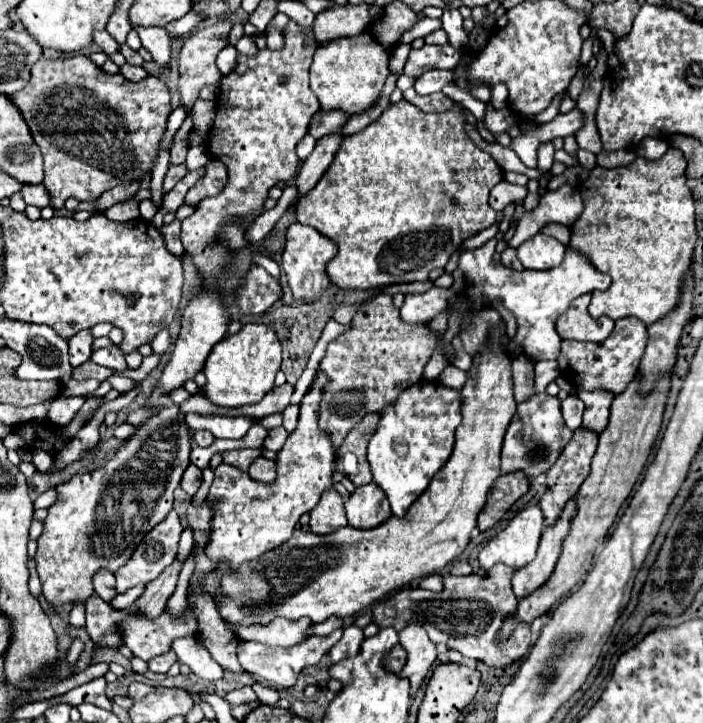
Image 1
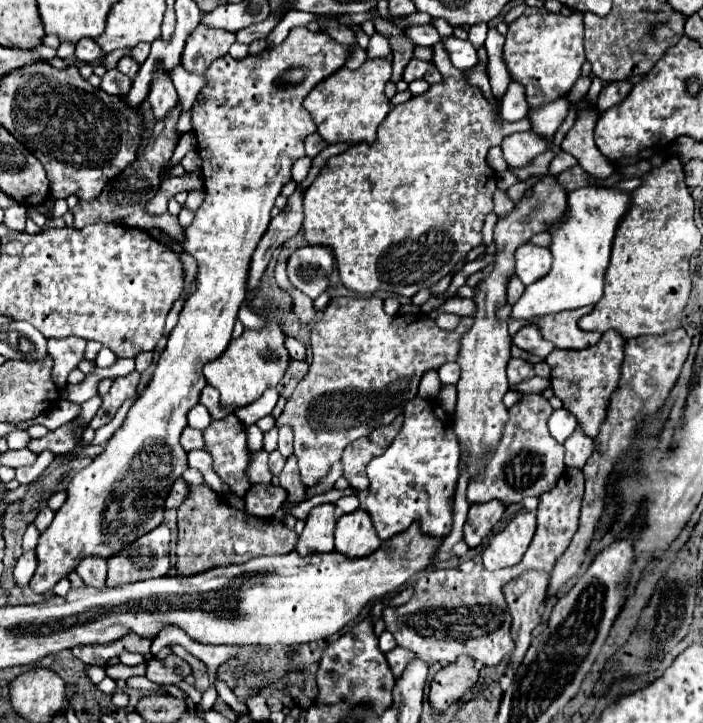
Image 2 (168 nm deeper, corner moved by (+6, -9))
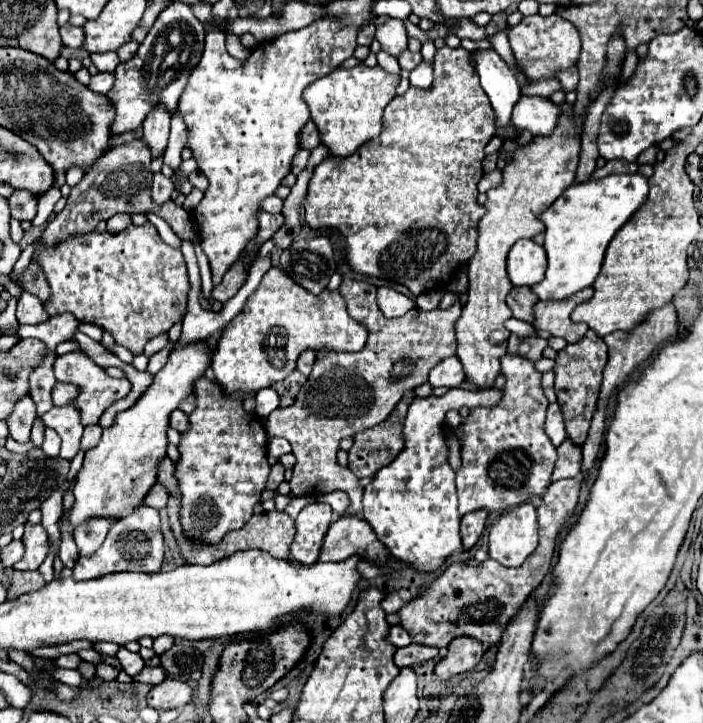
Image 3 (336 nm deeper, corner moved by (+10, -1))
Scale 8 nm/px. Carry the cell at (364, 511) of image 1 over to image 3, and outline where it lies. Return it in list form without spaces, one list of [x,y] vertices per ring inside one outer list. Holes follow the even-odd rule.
[[[347,514],[329,526],[319,560],[339,562],[353,554],[359,554],[367,560],[375,560],[379,564],[387,560],[387,550],[373,534],[369,522],[361,520],[357,514]]]

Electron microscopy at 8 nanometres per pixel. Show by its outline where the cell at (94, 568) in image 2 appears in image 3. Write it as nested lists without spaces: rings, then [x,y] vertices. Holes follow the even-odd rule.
[[[85,522],[85,526],[81,526],[81,530],[77,530],[73,534],[75,544],[79,548],[79,556],[91,556],[93,552],[97,552],[97,548],[101,548],[107,530],[109,530],[111,522]]]

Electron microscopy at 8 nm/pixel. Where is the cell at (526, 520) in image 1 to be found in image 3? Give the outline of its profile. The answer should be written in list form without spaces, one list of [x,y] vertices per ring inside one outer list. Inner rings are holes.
[[[531,502],[505,512],[489,530],[489,558],[503,566],[521,566],[537,548],[537,516]]]

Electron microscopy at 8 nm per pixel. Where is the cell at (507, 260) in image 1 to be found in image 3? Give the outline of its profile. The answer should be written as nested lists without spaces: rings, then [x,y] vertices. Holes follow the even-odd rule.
[[[515,286],[509,294],[507,294],[507,304],[513,312],[515,318],[525,320],[525,322],[533,322],[533,304],[537,302],[537,298],[533,298],[531,288],[525,286]]]

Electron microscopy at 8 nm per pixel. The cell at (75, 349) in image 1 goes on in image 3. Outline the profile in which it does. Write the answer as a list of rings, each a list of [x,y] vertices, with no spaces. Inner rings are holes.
[[[69,352],[69,354],[57,356],[53,368],[55,368],[55,378],[59,382],[71,382],[71,384],[77,384],[77,386],[81,384],[81,394],[73,404],[81,410],[83,426],[97,424],[101,414],[105,412],[105,408],[109,408],[115,400],[123,398],[131,390],[131,382],[127,378],[111,378],[111,376],[107,376],[105,370],[99,368],[93,360],[89,360],[83,352]]]

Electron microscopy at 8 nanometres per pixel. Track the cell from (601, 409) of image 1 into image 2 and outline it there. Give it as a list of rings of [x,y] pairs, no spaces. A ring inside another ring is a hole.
[[[577,428],[563,446],[565,446],[565,466],[567,468],[581,470],[585,466],[587,458],[593,454],[593,440],[587,438],[585,434],[581,434],[581,428]]]

